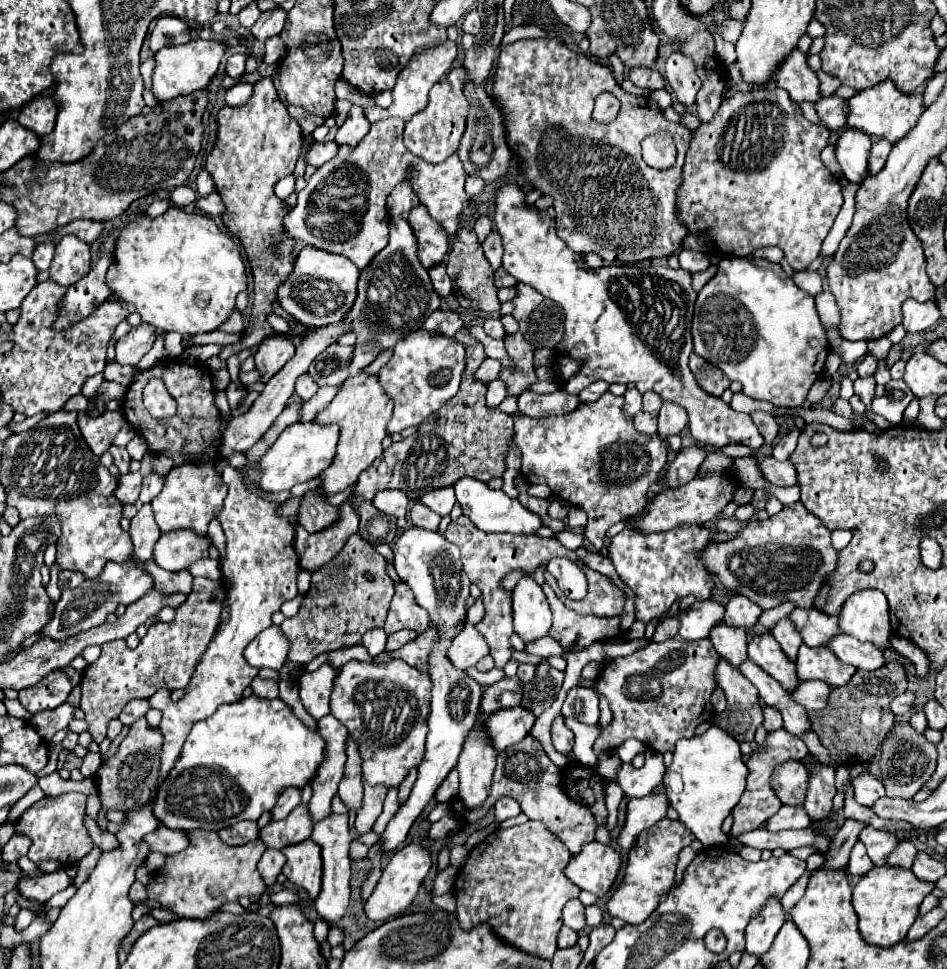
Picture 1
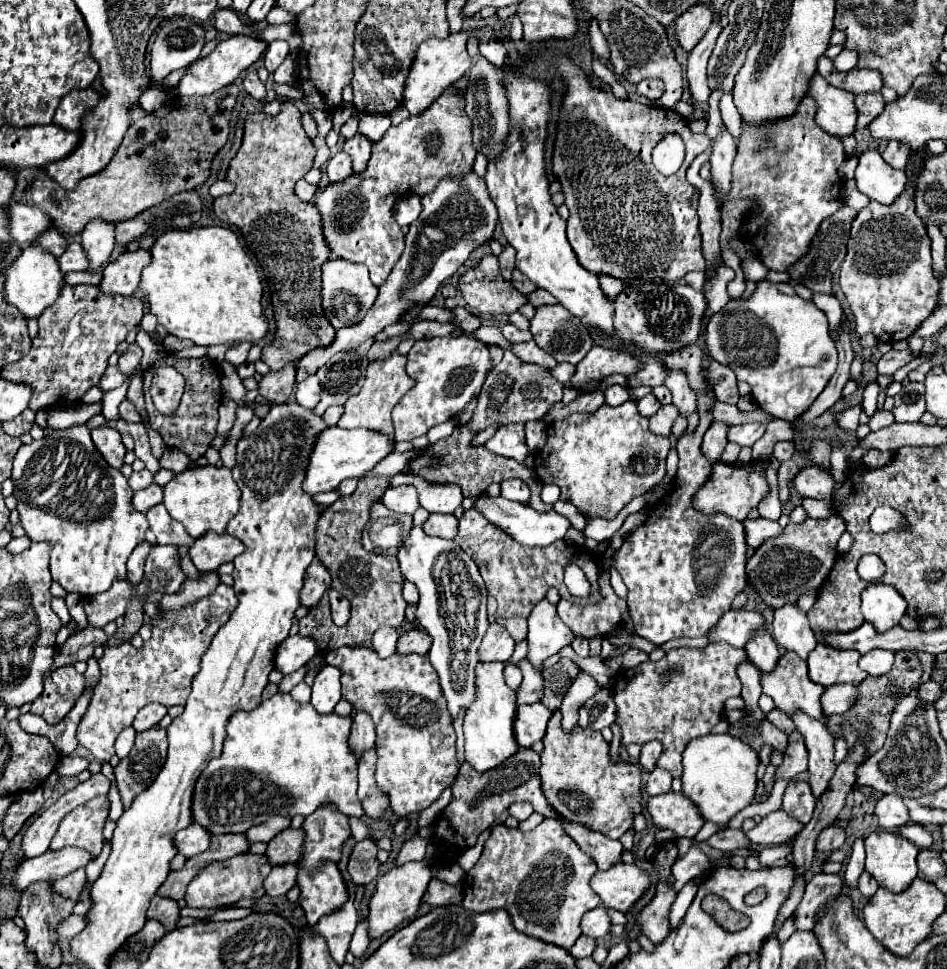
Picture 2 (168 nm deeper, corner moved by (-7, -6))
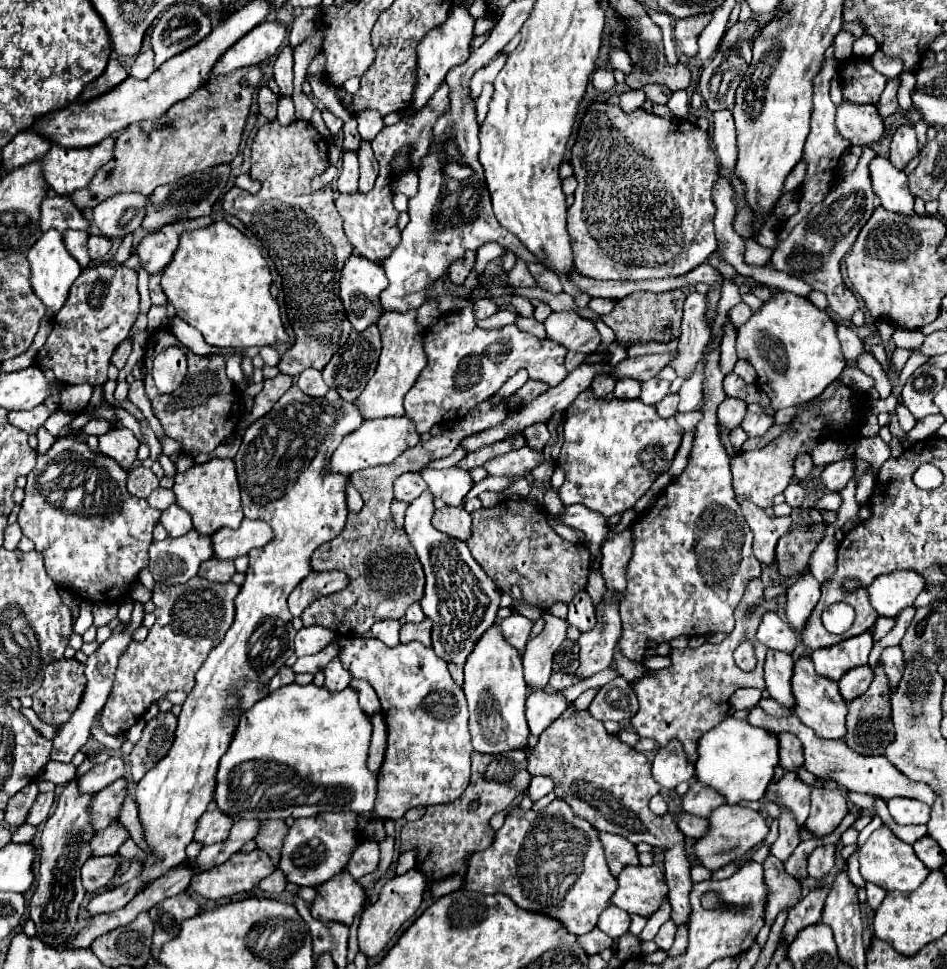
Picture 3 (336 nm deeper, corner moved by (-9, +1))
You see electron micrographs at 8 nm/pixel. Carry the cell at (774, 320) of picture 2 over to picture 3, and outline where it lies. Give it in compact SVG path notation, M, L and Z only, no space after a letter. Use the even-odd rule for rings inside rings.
M778 292L740 330L738 358L748 360L758 372L758 386L768 394L774 410L818 398L826 386L840 378L846 360L832 318L802 296Z

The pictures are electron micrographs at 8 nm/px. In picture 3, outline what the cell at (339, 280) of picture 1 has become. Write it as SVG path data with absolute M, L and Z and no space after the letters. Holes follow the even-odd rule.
M352 254L342 268L340 298L354 330L362 332L376 324L382 314L380 292L388 286L380 264Z

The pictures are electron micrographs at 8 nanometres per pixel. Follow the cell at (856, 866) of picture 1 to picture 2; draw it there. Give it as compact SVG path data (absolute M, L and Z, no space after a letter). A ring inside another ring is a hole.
M862 871L860 879L858 879L858 889L862 891L862 895L866 895L866 897L872 897L872 895L876 893L876 889L878 889L878 885L876 885L876 879L874 879L872 875L868 875L866 871Z

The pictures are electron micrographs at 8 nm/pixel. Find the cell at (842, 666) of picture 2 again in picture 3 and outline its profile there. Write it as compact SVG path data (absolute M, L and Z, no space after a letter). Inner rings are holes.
M866 630L864 634L848 638L846 642L840 642L836 646L814 650L812 662L820 676L826 676L830 680L840 680L850 668L868 662L868 654L872 646L874 646L872 634L870 630Z

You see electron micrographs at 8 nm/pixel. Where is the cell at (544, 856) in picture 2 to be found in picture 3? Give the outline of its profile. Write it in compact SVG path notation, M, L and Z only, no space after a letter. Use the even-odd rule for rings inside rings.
M562 798L542 812L512 808L492 846L470 856L466 890L482 894L506 894L520 908L548 914L566 924L570 934L582 936L596 928L598 916L610 906L618 880L610 874L598 830L578 818Z

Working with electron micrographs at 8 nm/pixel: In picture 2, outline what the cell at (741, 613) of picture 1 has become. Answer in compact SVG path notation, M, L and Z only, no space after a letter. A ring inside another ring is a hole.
M764 625L764 633L756 633L756 637L752 637L752 641L748 641L746 645L746 653L750 657L750 661L760 669L760 671L772 671L780 651L776 641L772 639L770 631Z

